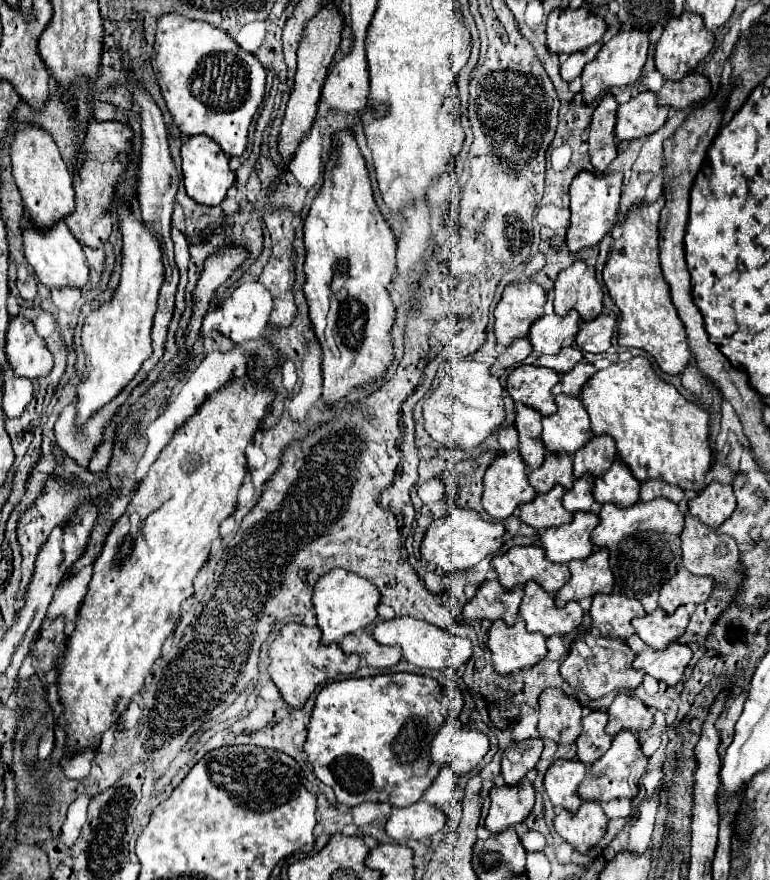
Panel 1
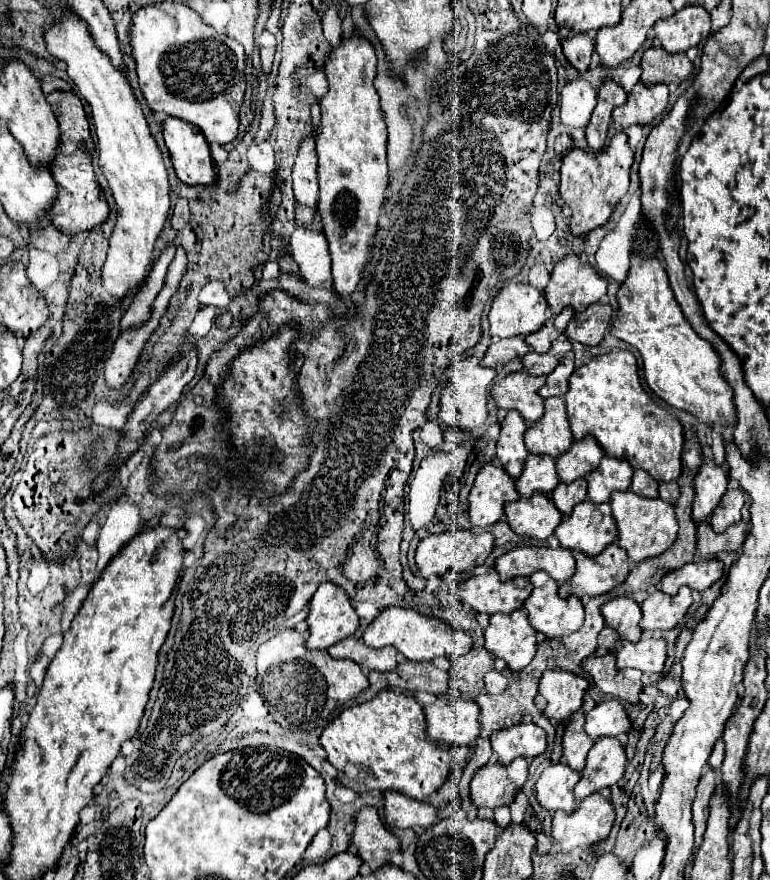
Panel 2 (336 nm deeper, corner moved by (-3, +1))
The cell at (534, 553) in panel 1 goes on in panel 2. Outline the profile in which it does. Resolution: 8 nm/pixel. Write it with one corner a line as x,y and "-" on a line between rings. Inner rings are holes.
518,547
496,559
496,571
502,581
512,577
530,577
536,571
546,571
554,581
566,583
576,569
576,561
566,549
550,547

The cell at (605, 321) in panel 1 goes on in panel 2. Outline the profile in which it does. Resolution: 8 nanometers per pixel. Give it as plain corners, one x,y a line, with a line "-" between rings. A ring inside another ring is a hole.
594,303
582,313
574,313
564,335
582,345
598,345
612,319
612,307

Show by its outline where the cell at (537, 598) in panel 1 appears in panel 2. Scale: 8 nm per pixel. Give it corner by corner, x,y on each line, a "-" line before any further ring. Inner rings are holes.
544,571
530,577
534,591
524,601
530,625
544,637
564,637
578,631
584,623
584,607
578,597
558,597
558,583

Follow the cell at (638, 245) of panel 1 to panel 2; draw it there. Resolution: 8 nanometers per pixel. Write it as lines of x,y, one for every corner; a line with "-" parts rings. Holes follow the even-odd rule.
634,255
632,257
632,265
630,265
630,273
626,277
626,281
620,285
618,289
618,315
610,327
610,335
634,345
644,361
644,379
648,383
648,387
668,405
688,411
690,415
694,415
698,421
714,427
716,423
722,427
730,427
736,425
736,409
734,409
734,393
730,389
730,383
722,377
720,373
720,357
714,351
714,347
696,335
696,331
692,329
692,325
688,323
688,319
682,315
680,305
674,299
674,293
670,289
668,283
668,275
666,269
662,267
660,261
656,259
644,259
642,255

